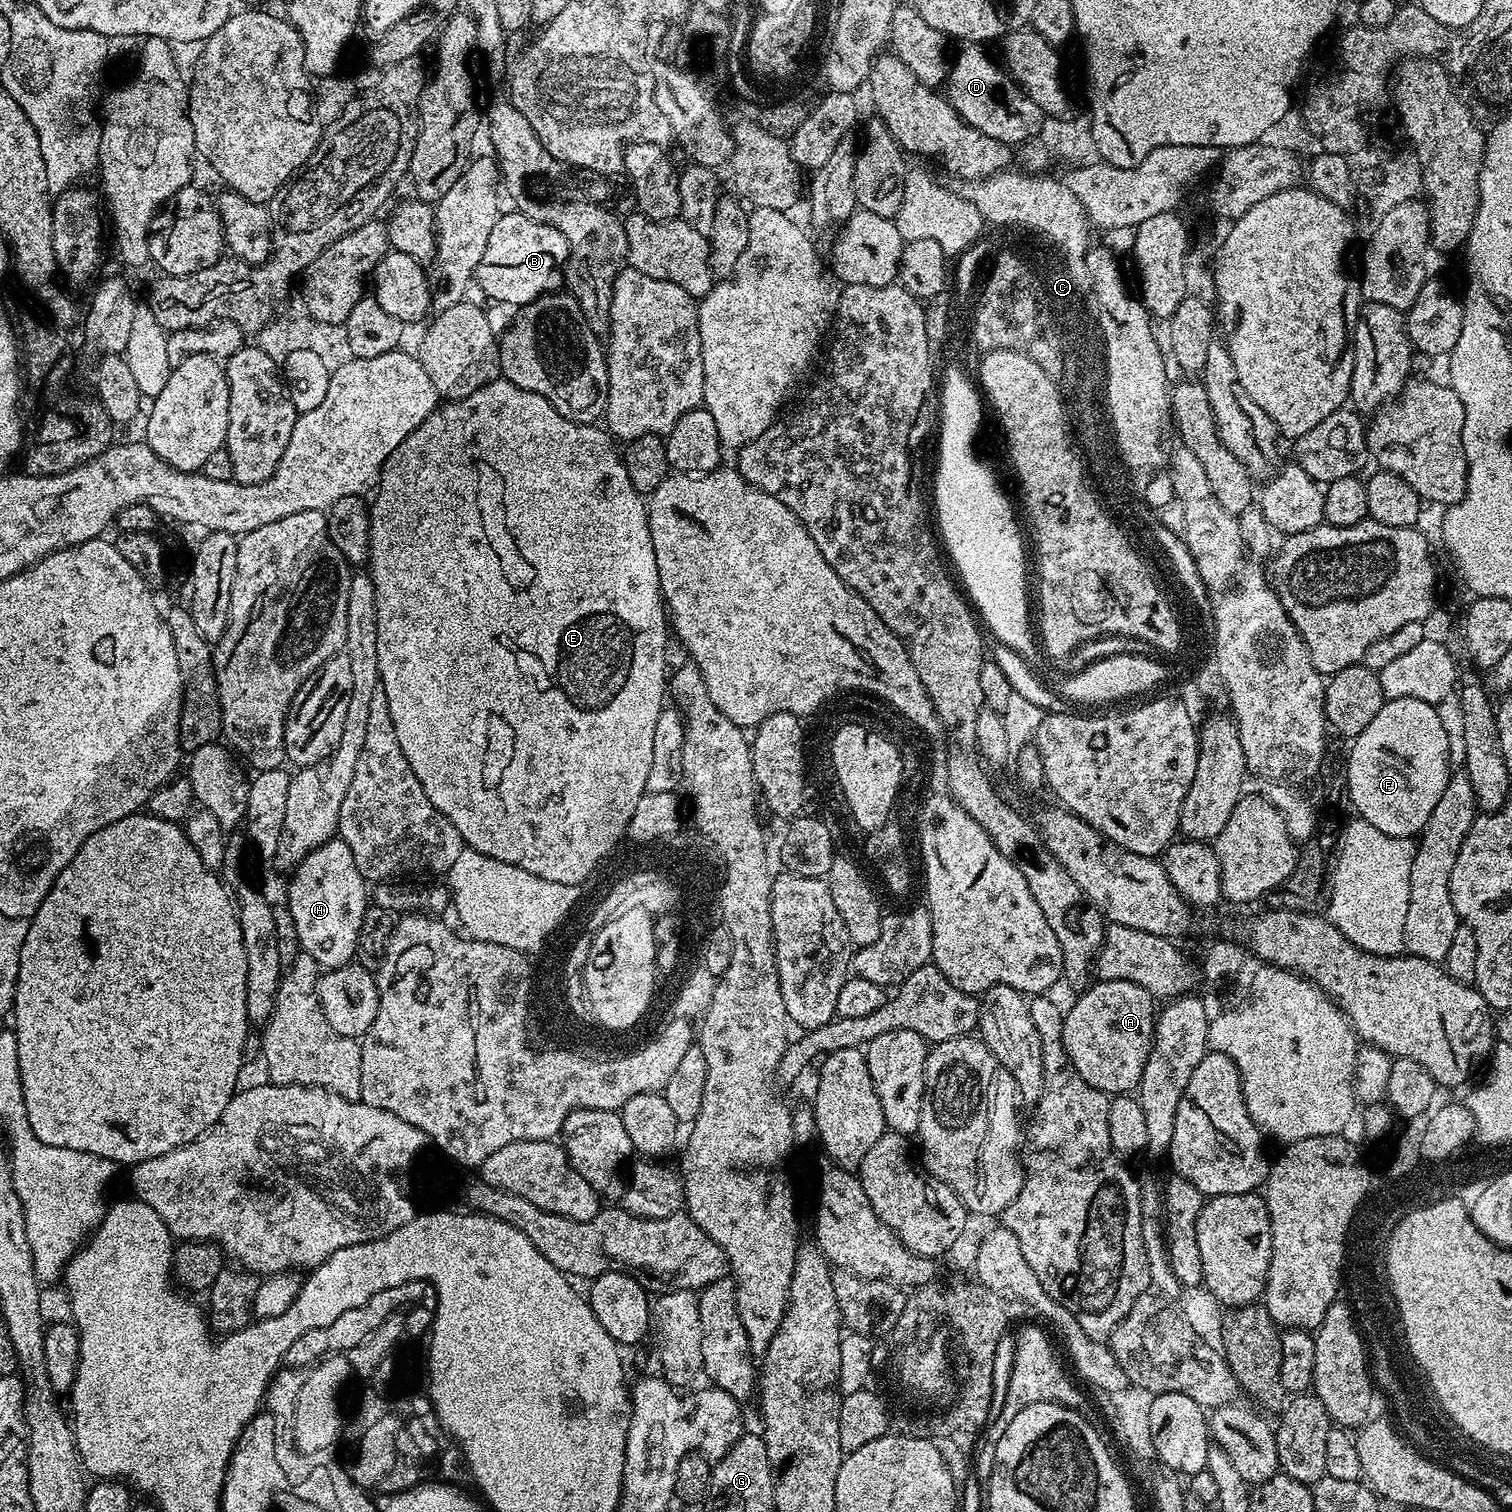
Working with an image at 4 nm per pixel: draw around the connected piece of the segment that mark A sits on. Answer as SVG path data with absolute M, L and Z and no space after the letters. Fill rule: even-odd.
M1100 980L1083 989L1080 996L1064 1012L1062 1022L1062 1038L1068 1060L1094 1086L1094 1090L1102 1090L1109 1094L1132 1094L1140 1087L1142 1070L1146 1066L1146 1058L1152 1049L1152 1040L1156 1036L1157 1001L1142 986L1125 980Z

